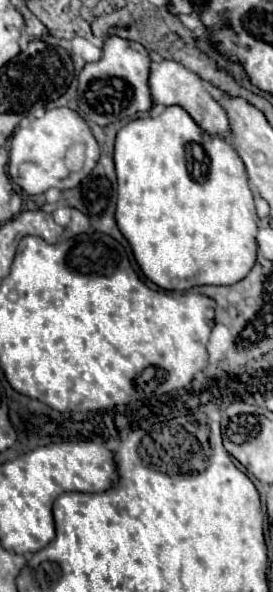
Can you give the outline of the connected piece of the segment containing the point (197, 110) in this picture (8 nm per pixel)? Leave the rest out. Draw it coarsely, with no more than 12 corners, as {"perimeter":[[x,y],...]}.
{"perimeter":[[176,61],[152,63],[160,105],[180,105],[208,133],[228,133],[224,109]]}

